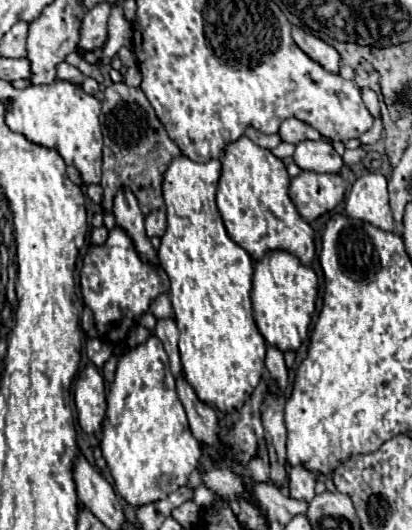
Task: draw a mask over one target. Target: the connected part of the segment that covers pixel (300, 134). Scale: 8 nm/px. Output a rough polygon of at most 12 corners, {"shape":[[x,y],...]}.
{"shape":[[295,117],[281,123],[279,135],[297,145],[305,139],[321,139],[321,133]]}

